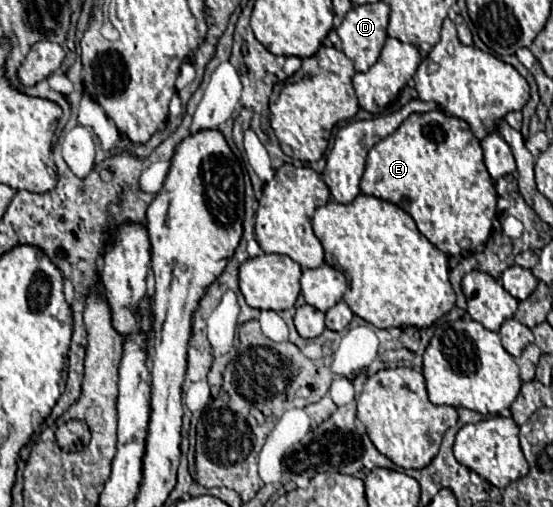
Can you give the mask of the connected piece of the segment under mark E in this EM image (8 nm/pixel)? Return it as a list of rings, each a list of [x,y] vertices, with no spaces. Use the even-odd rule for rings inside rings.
[[[443,110],[425,114],[411,114],[393,134],[379,140],[367,156],[367,168],[361,178],[361,192],[383,200],[389,200],[413,216],[419,232],[431,240],[447,256],[463,252],[461,242],[469,240],[469,250],[483,246],[493,230],[493,218],[497,216],[497,192],[491,184],[491,176],[483,164],[483,150],[473,136],[469,124],[457,116],[449,116]]]

